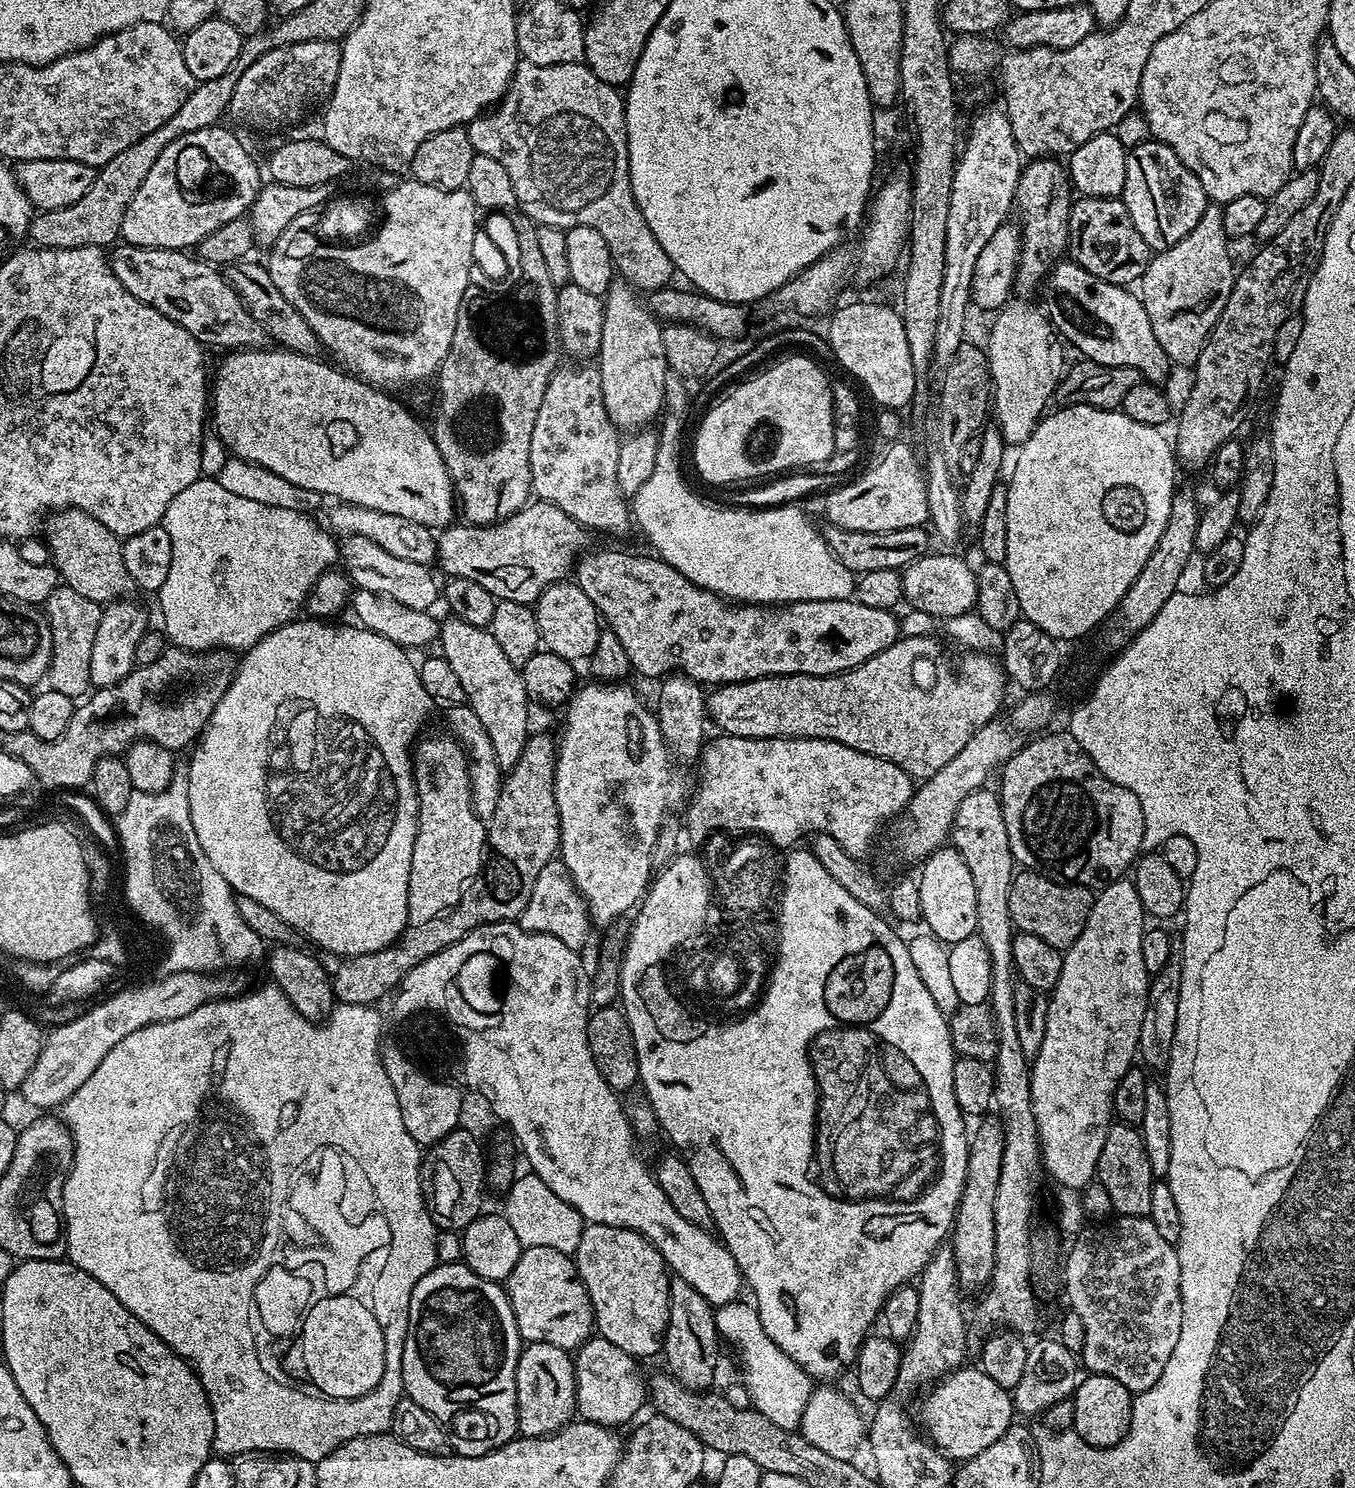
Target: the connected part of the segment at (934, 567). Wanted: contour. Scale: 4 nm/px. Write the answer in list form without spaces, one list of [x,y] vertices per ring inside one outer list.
[[[920,556],[903,569],[901,586],[903,603],[909,609],[925,611],[934,618],[964,615],[973,611],[978,598],[977,569],[968,565],[960,556]]]

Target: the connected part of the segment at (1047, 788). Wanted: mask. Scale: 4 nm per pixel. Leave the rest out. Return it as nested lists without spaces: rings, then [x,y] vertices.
[[[1061,730],[1053,736],[1048,735],[1040,734],[1029,739],[1024,748],[1014,753],[1002,766],[1004,774],[1000,778],[998,795],[1012,858],[1021,869],[1043,872],[1045,876],[1066,884],[1082,884],[1099,890],[1121,879],[1141,855],[1144,844],[1142,806],[1138,806],[1138,798],[1130,794],[1126,786],[1110,782],[1110,778],[1098,770],[1071,732]]]

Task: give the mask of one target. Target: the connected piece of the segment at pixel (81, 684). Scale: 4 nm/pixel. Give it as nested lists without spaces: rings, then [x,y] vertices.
[[[57,586],[50,594],[46,601],[46,615],[52,635],[52,661],[48,667],[46,684],[51,691],[80,698],[92,688],[90,654],[94,651],[94,636],[98,634],[101,611],[101,605],[78,594],[78,590],[73,588]]]

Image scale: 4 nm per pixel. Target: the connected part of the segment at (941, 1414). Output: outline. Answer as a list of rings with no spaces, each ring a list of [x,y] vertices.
[[[961,1366],[935,1381],[928,1401],[920,1408],[920,1416],[928,1427],[927,1439],[953,1462],[974,1458],[1002,1438],[1002,1434],[1014,1423],[1010,1392],[998,1386],[980,1366],[968,1367]]]

